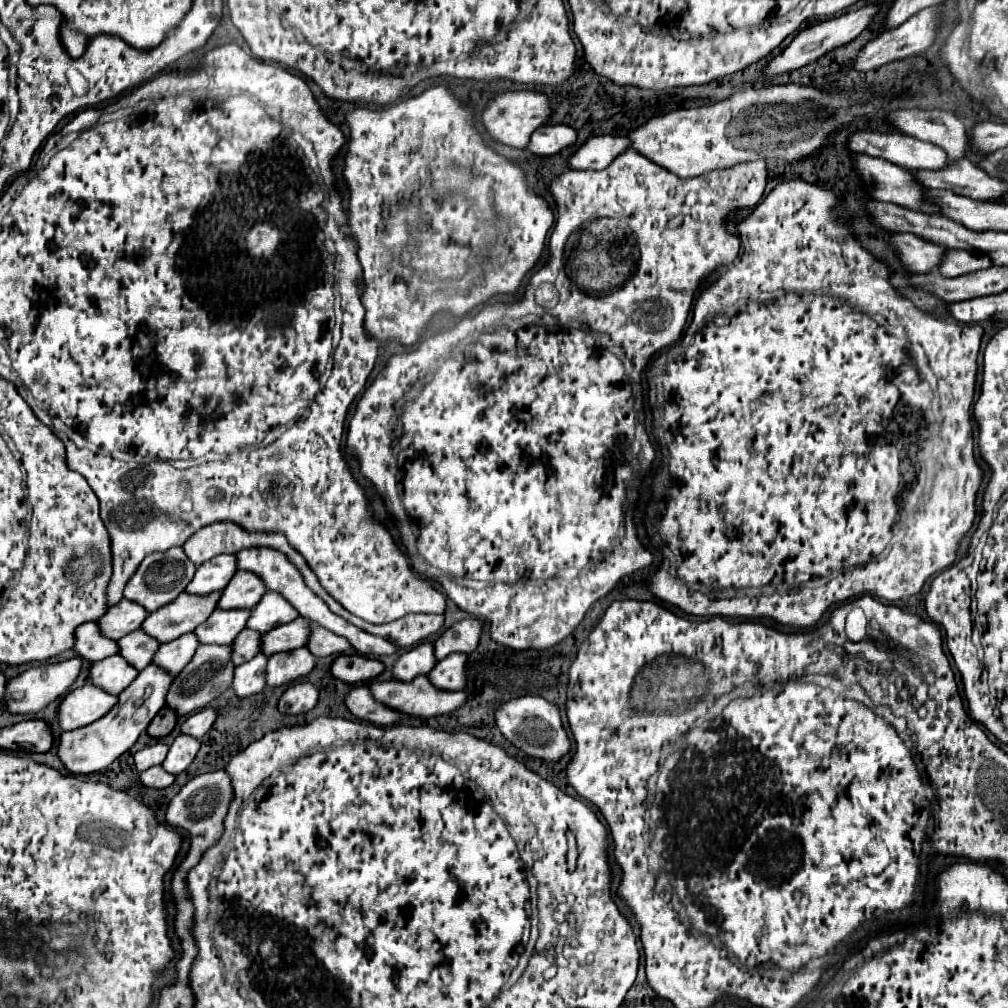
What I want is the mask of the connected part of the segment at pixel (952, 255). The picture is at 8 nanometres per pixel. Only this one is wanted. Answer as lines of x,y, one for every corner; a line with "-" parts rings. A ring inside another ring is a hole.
948,250
948,258
940,264
940,274
946,278
958,278
976,270
986,270
992,266
992,260
980,252
968,250

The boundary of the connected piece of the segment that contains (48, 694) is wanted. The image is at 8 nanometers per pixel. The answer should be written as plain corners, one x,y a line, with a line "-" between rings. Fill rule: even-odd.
70,658
58,664
40,664
36,668
26,670
24,674
12,678
8,682
8,690
6,690
6,702
10,712
14,714
34,714
40,712
42,708
46,708
50,702
62,698
68,694
70,686
74,684
74,680
78,678
82,670
82,658

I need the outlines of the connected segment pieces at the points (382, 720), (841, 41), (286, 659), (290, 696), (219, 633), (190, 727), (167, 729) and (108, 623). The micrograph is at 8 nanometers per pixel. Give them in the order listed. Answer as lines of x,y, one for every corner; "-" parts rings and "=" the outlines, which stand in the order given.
358,686
358,688
350,690
350,694
346,696
346,706
356,718
378,724
378,726
390,726
390,724
398,724
402,720
412,718
410,714
392,710
392,708
384,706
382,702
374,700
368,686
=
870,4
870,6
864,6
864,8
860,8
860,10
846,12
846,14
842,14
842,16
836,16
836,18
830,18
830,20
824,20
824,22
818,22
816,26
802,30
782,54
778,54
776,58
772,58
772,62
768,62
768,66
764,68
764,74
766,74
766,76
772,76
772,74
780,74
780,72
798,70
798,68
810,64
810,62
818,60
818,58
824,56
826,52
830,52
830,50
834,50
834,48
838,48
838,46
844,46
844,44
852,42
862,30
866,30
866,28
870,26
870,22
872,22
874,16
878,14
878,10
880,10
878,4
=
308,648
272,654
268,660
266,684
268,686
290,684
302,676
308,676
314,666
316,666
316,656
=
298,682
292,684
280,698
280,712
282,714
300,714
300,712
308,712
316,706
320,696
320,690
310,684
310,682
=
216,610
204,626
198,626
194,632
200,634
202,644
232,644
236,636
246,628
250,610
=
204,708
204,710
188,716
182,722
182,732
190,734
194,738
202,738
212,728
214,722
216,722
216,710
214,708
=
164,706
164,710
160,710
160,714
156,714
156,718
150,722
148,734
150,734
152,738
168,736
168,734
174,730
176,722
178,722
178,714
174,712
174,708
=
122,600
116,606
110,606
108,614
104,614
98,622
100,628
104,628
104,634
112,640
118,640
134,630
138,630
142,626
142,622
146,620
148,612
144,606
132,602
132,600

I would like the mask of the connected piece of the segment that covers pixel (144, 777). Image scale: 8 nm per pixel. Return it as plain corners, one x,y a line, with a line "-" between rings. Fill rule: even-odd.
152,766
152,770
140,774
140,780
148,788
168,788
174,782
174,774
168,774
162,766

